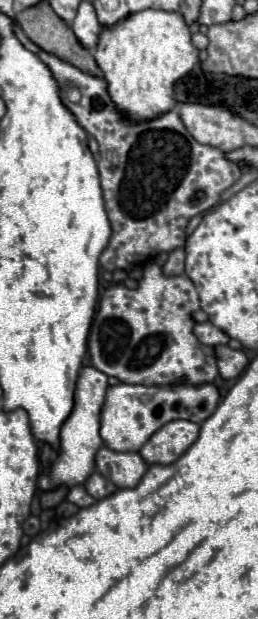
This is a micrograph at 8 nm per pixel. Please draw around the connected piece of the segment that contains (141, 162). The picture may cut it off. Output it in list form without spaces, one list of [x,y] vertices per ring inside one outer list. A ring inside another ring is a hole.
[[[16,26],[16,36],[50,66],[54,78],[62,86],[64,104],[72,110],[80,126],[100,144],[98,170],[106,212],[112,224],[112,236],[100,254],[100,266],[108,272],[126,270],[136,264],[146,264],[160,252],[182,248],[186,244],[186,224],[190,218],[214,208],[220,194],[240,180],[242,170],[238,164],[226,160],[222,150],[196,142],[184,128],[176,110],[168,110],[152,120],[130,122],[116,104],[112,104],[104,78],[90,76],[40,50],[26,38],[20,26]],[[66,82],[80,90],[80,102],[68,100],[64,94]],[[196,190],[206,194],[200,202],[192,202]]]

